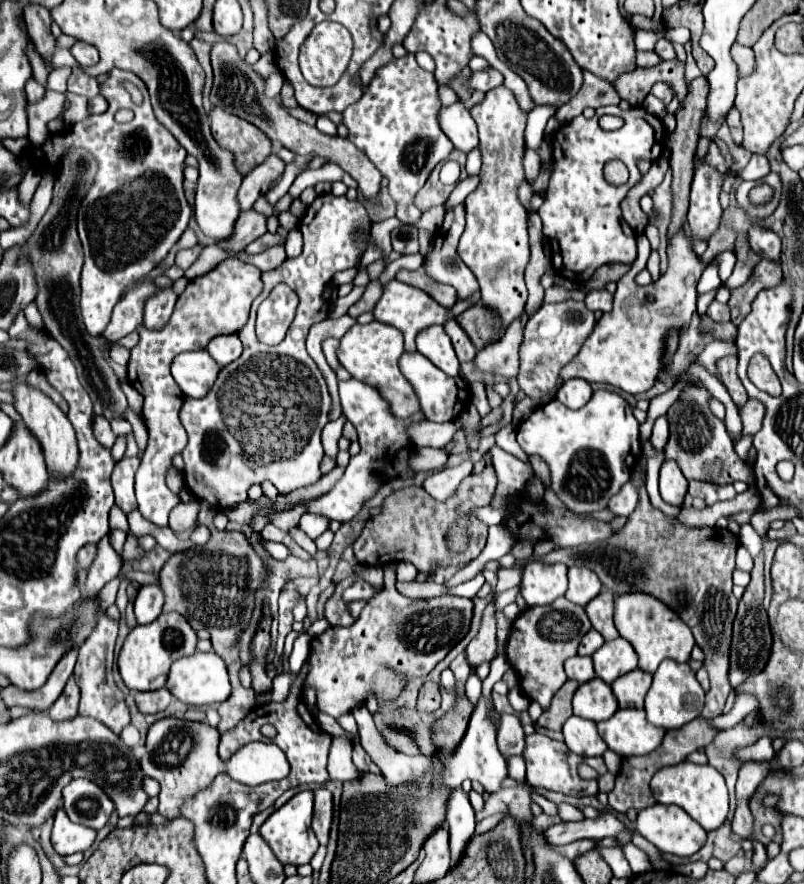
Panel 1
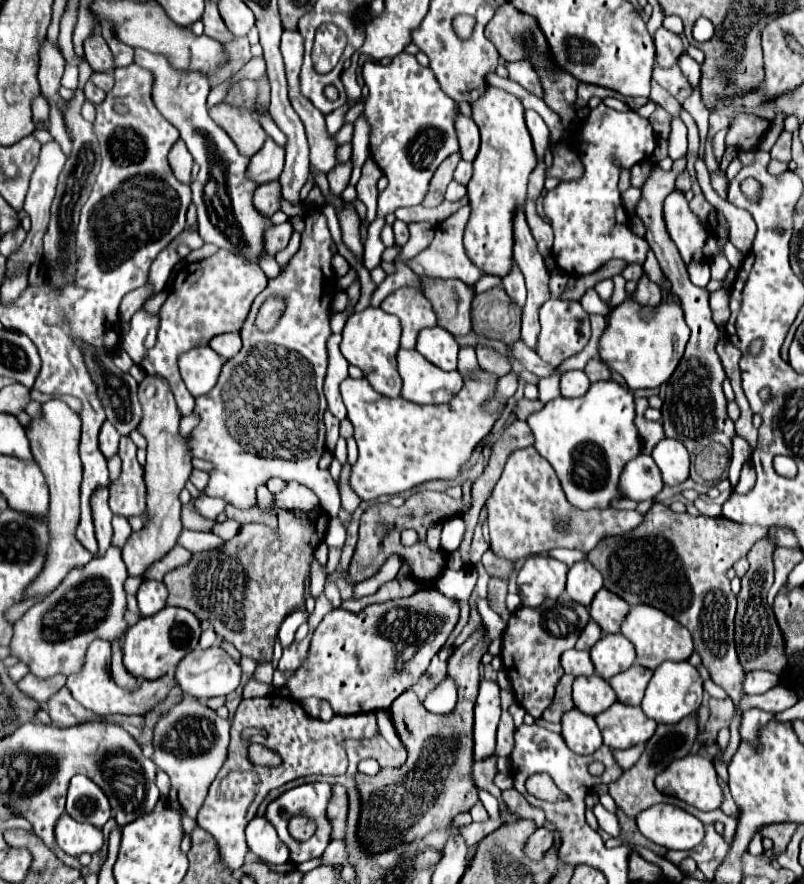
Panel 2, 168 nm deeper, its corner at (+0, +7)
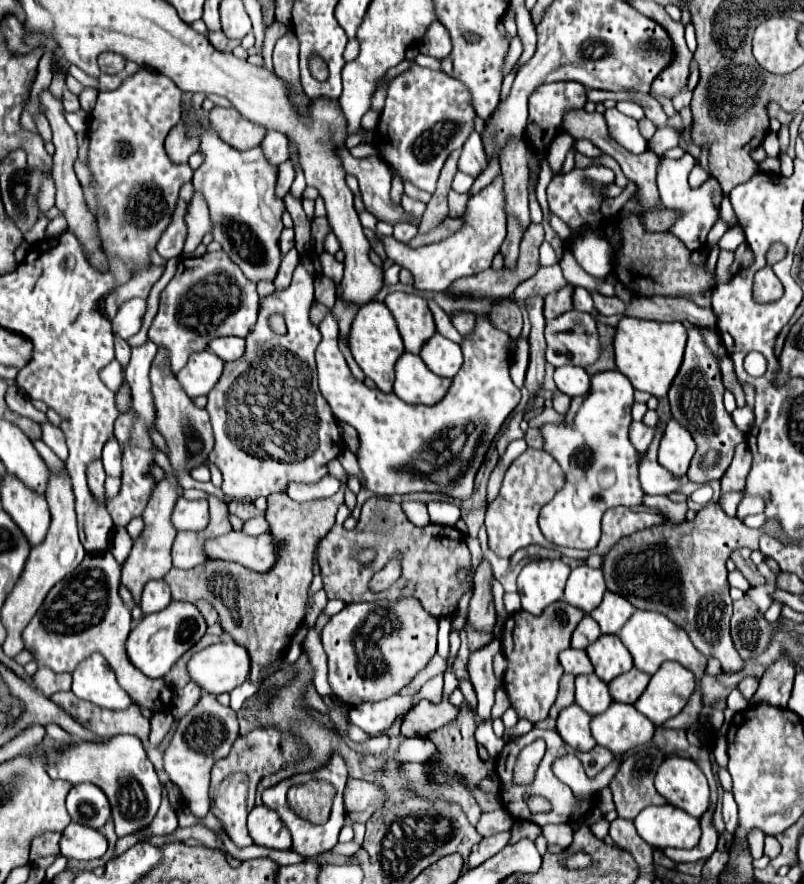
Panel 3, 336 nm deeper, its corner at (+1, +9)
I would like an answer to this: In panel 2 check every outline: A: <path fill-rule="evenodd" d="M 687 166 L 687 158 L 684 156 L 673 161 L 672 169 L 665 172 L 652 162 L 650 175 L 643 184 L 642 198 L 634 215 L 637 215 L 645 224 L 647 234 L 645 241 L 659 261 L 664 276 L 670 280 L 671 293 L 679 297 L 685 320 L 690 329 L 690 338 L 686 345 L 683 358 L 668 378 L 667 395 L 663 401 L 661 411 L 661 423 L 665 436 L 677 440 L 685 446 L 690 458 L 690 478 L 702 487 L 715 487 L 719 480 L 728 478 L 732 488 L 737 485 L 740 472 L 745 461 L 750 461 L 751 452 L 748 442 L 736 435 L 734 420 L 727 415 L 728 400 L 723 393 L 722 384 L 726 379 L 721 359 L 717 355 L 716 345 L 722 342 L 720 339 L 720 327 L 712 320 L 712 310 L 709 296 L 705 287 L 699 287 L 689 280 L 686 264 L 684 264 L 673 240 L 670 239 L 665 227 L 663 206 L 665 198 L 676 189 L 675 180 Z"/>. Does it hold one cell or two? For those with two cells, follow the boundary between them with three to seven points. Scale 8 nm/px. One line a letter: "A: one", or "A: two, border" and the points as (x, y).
A: two, border (735, 435), (731, 438), (728, 477)

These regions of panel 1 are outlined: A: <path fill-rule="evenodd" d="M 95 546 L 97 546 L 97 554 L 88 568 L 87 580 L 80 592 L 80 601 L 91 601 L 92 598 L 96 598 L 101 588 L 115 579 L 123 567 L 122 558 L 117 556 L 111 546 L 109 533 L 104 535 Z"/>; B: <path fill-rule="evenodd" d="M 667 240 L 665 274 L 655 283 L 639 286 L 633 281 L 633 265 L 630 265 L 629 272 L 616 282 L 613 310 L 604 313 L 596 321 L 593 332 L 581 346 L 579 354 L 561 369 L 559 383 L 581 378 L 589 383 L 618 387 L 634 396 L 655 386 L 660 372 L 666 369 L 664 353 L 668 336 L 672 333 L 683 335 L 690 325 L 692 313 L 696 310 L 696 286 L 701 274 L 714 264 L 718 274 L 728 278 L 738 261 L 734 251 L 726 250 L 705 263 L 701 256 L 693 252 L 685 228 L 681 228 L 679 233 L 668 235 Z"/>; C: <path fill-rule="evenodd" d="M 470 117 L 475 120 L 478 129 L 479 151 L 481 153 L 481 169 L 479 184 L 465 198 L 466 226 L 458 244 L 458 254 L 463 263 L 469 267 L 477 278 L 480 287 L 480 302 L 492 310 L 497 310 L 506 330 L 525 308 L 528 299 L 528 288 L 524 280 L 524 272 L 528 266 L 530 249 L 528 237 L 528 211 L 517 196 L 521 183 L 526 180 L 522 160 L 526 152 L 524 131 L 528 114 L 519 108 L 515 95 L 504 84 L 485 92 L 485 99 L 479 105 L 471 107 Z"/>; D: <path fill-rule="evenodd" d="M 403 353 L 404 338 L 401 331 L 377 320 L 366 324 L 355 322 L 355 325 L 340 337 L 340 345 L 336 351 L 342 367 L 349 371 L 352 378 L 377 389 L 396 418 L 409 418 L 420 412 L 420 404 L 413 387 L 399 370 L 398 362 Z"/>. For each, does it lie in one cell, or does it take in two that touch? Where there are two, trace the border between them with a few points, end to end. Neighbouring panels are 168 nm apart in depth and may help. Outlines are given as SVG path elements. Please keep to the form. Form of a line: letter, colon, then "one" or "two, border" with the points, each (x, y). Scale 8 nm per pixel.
A: one
B: one
C: one
D: one

